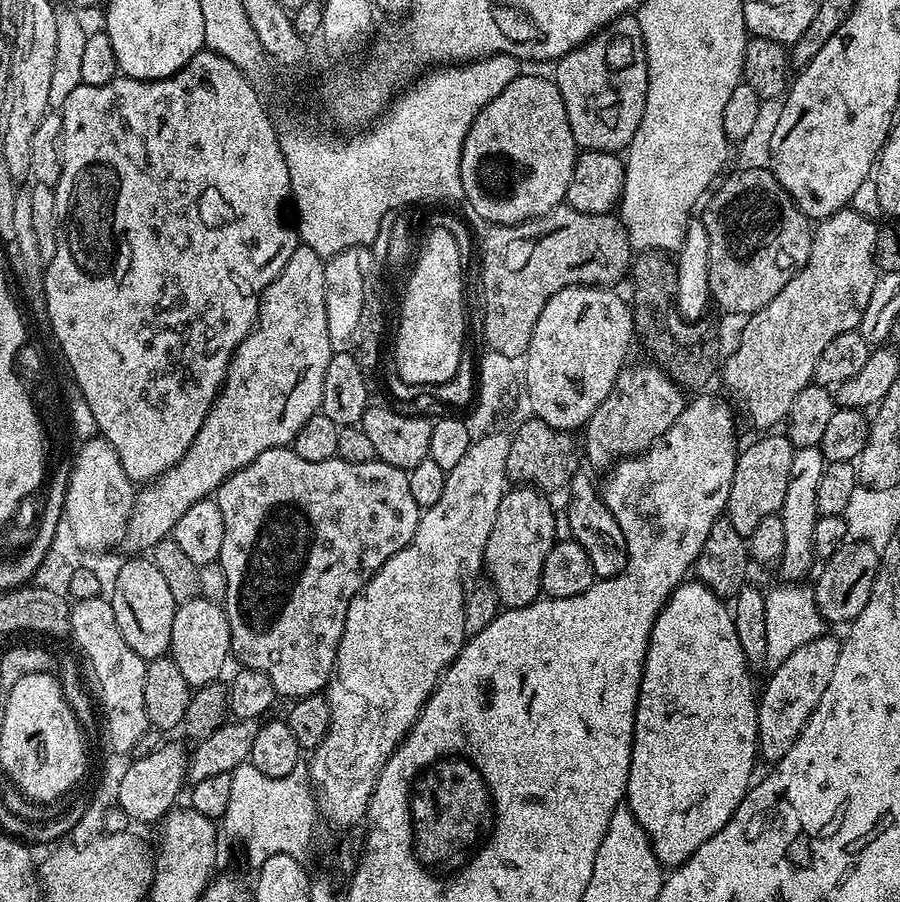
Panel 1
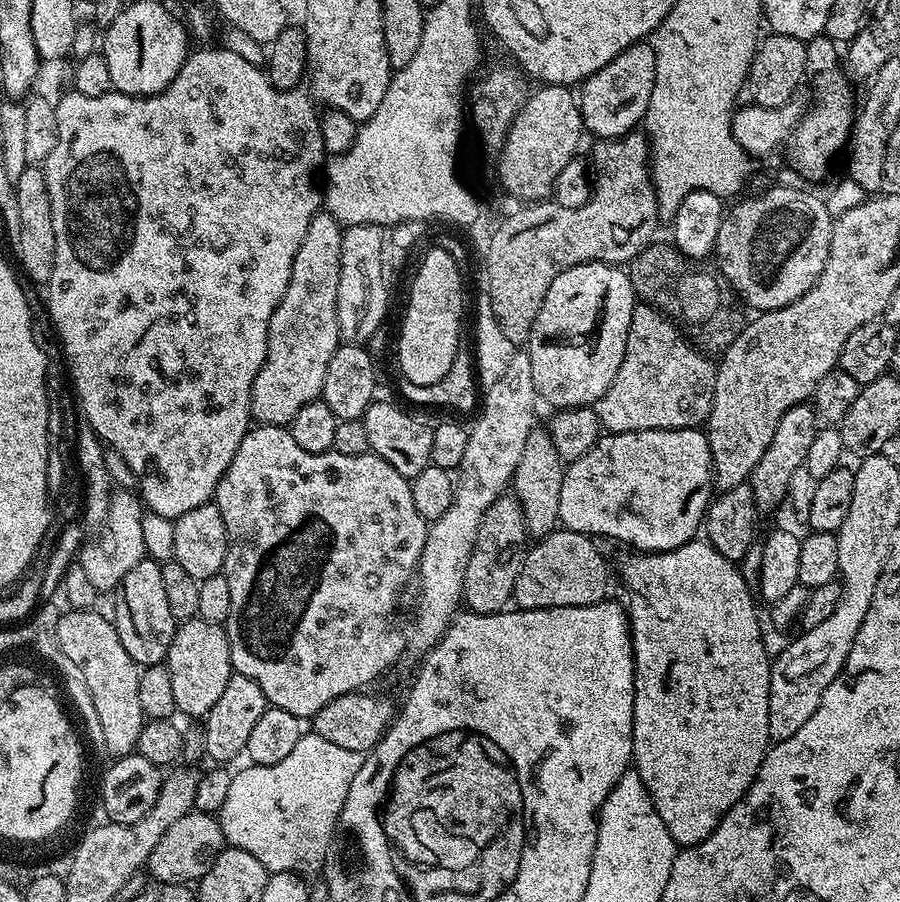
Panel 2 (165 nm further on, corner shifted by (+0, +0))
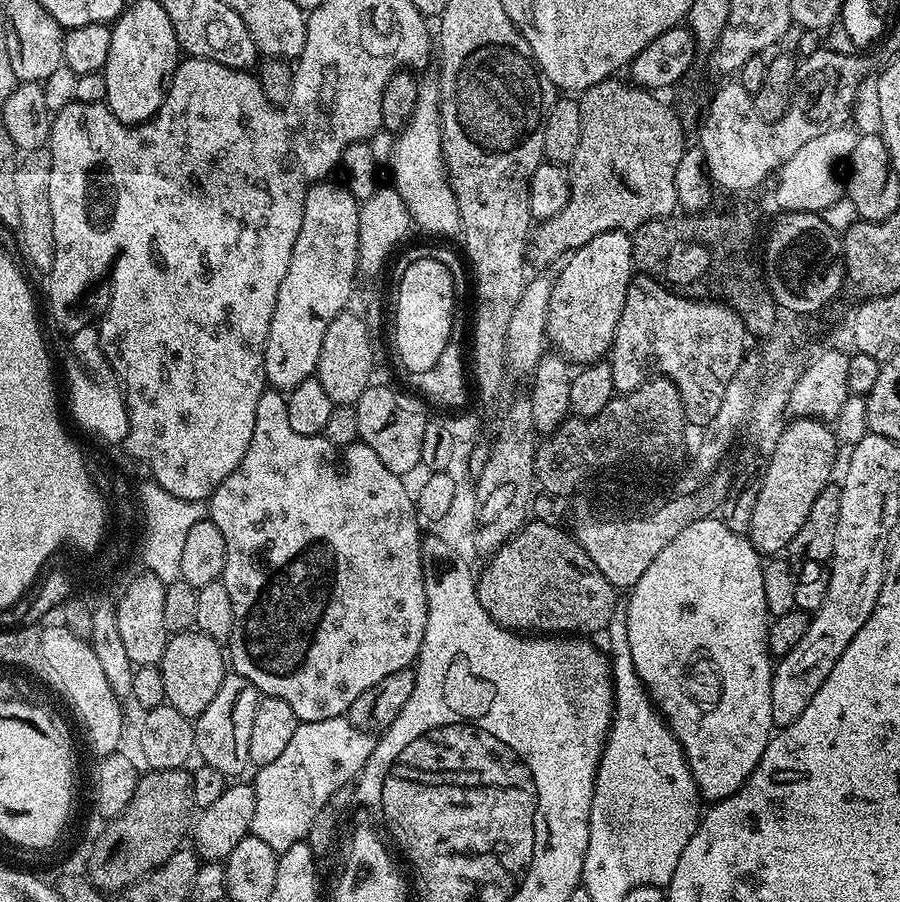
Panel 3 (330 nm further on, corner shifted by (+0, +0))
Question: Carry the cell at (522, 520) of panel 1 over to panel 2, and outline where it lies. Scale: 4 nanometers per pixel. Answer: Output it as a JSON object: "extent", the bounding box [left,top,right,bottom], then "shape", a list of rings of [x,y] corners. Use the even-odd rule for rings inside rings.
{"extent":[510,426,565,537],"shape":[[[540,426],[533,427],[526,442],[526,450],[522,450],[522,458],[518,458],[516,473],[510,481],[511,491],[524,514],[524,526],[529,537],[549,536],[551,532],[556,531],[562,516],[560,499],[565,467],[565,461],[560,459],[548,431]]]}

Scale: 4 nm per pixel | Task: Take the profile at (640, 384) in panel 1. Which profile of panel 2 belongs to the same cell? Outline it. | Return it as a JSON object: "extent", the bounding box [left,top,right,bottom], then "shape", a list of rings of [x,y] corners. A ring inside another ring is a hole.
{"extent":[595,303,716,433],"shape":[[[637,303],[630,318],[630,330],[626,334],[626,350],[614,382],[600,403],[595,405],[601,429],[609,433],[641,432],[647,428],[700,428],[707,425],[708,415],[714,402],[716,364],[687,335],[684,336],[671,324],[669,317],[651,304]]]}

